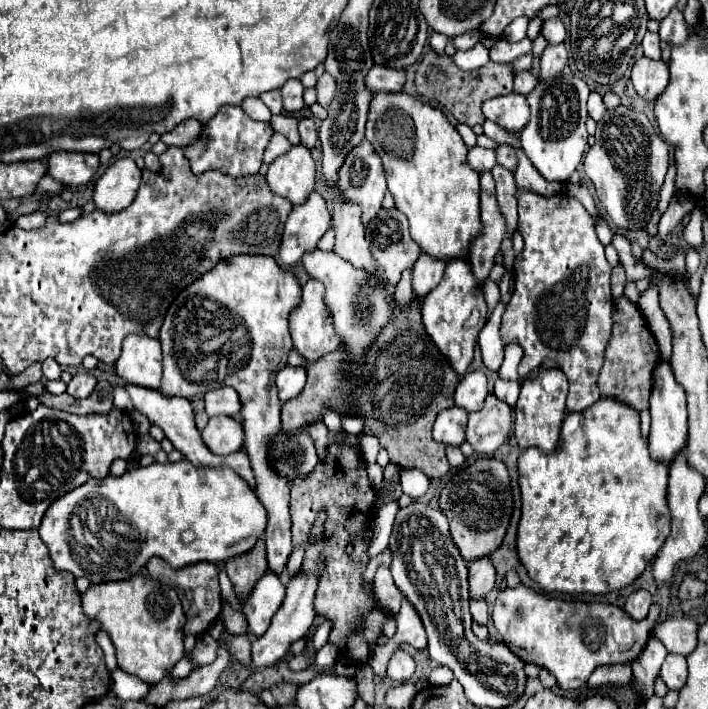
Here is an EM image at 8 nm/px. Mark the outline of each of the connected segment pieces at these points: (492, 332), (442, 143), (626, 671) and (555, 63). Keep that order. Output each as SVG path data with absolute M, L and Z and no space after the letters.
M495 309L479 333L479 347L481 347L483 363L491 371L497 371L503 363L503 341L501 341L501 333L499 333L501 315L503 315L503 311Z
M379 93L371 99L365 137L383 161L395 207L409 219L411 237L419 243L421 251L433 259L469 261L469 247L483 233L483 225L479 223L479 173L469 167L467 145L449 119L439 109L405 93Z
M603 665L593 671L589 677L589 687L605 687L605 685L627 685L631 681L631 665Z
M563 43L557 45L549 45L543 55L541 55L541 67L539 67L539 81L547 81L547 79L555 79L569 61L569 51L565 49Z

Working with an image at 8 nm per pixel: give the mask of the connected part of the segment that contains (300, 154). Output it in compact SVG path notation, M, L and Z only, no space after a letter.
M301 143L279 155L267 171L267 183L271 191L281 197L287 197L293 205L305 203L307 195L315 189L315 181L315 161L311 157L311 151Z

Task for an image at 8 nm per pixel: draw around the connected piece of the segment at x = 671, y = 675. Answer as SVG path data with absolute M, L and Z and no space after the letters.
M669 653L661 667L661 677L669 689L681 689L687 679L687 663L683 655Z

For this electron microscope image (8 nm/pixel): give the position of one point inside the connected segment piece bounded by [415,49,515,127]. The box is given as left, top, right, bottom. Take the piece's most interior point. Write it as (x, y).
(438, 80)

